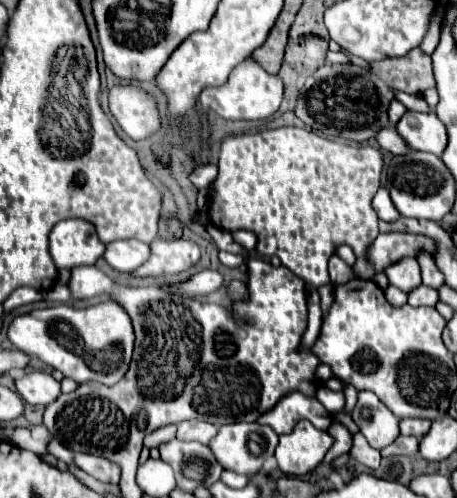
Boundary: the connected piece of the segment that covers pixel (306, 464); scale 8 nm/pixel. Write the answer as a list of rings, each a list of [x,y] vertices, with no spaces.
[[[299,420],[291,434],[279,436],[275,450],[277,464],[287,476],[301,476],[311,472],[333,446],[333,436],[325,430],[317,430],[311,422]]]

